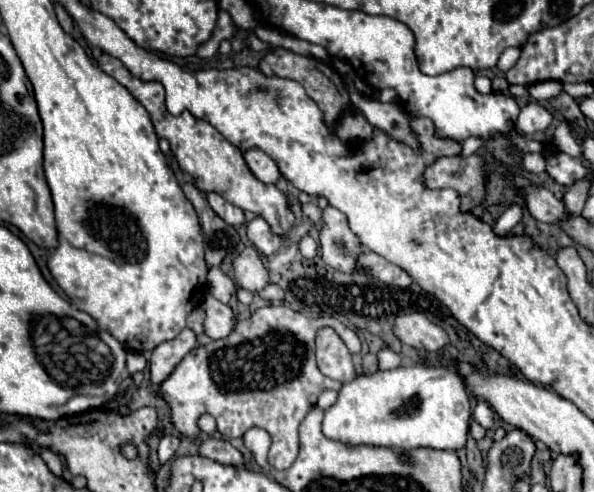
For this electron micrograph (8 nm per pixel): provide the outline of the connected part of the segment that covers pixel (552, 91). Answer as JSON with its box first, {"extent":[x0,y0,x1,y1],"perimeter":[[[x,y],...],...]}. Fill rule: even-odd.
{"extent":[528,82,562,102],"perimeter":[[[536,82],[536,84],[530,84],[528,86],[528,94],[530,98],[542,102],[542,100],[548,100],[548,98],[554,98],[562,92],[562,86],[560,82]]]}

